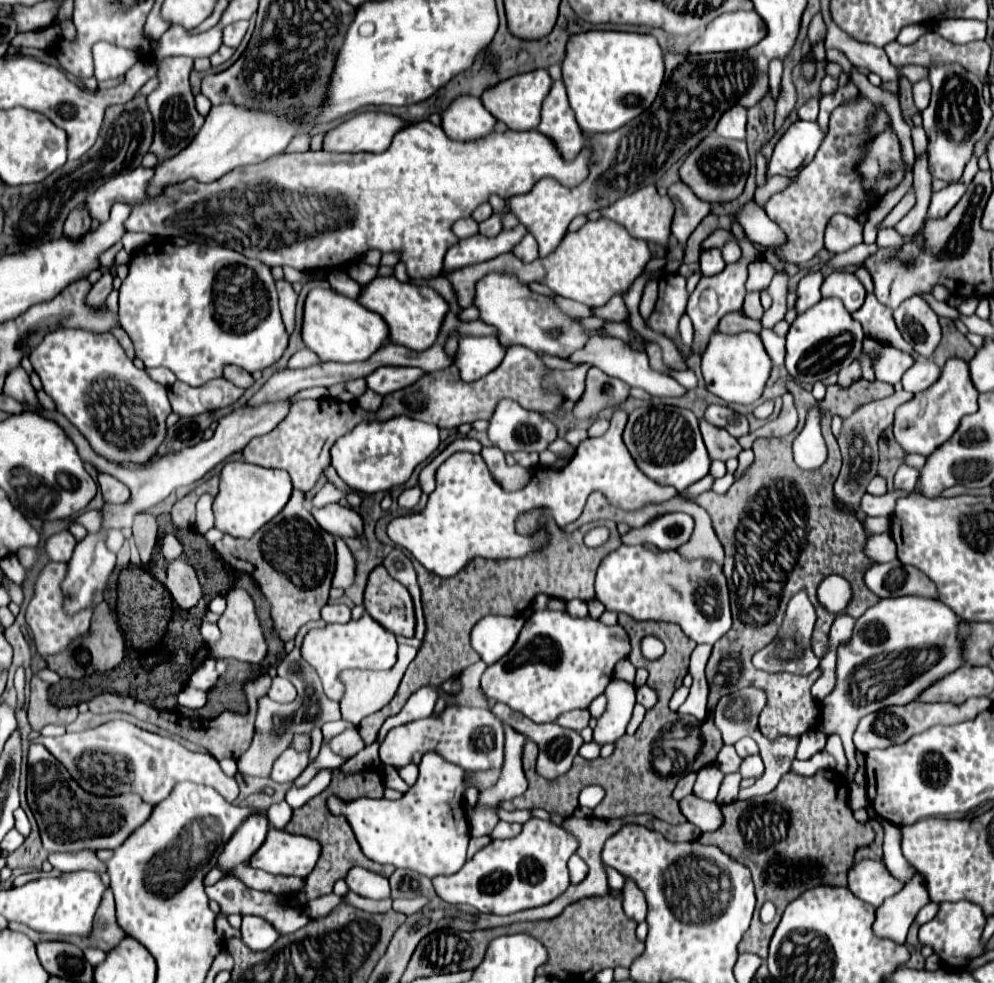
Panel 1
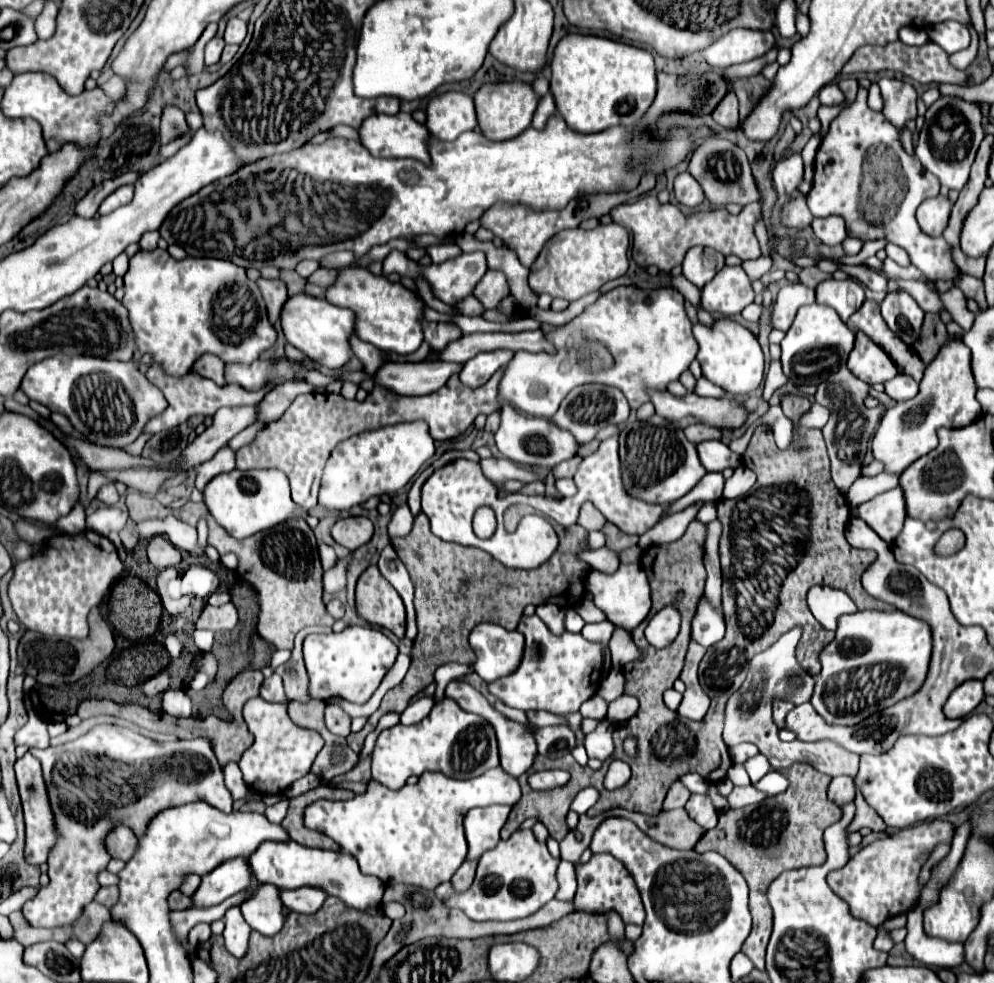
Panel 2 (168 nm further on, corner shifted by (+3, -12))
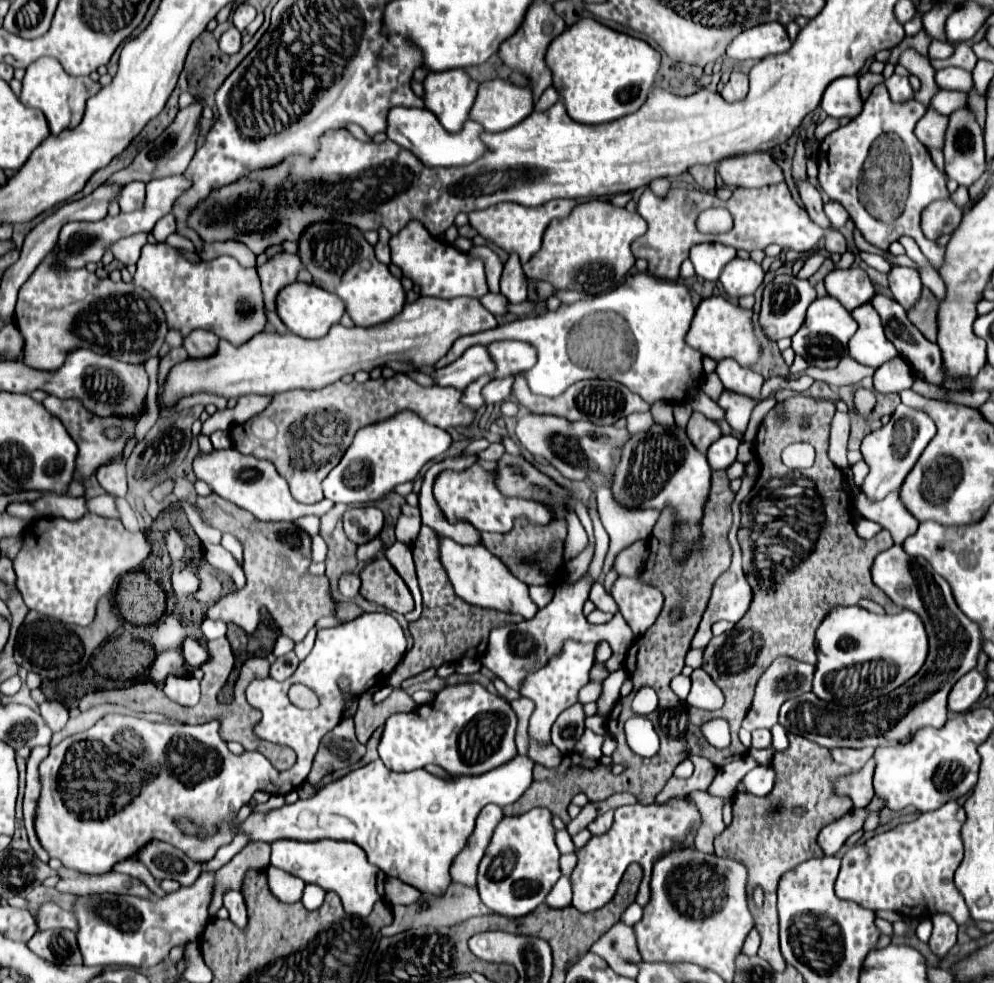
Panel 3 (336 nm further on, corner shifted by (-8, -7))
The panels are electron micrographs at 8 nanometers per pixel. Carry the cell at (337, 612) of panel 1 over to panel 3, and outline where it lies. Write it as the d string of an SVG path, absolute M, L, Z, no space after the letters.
M344 574L340 578L340 594L346 600L354 600L360 594L360 578L356 574Z

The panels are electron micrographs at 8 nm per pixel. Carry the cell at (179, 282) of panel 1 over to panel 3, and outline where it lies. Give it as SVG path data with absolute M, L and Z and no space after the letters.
M166 242L144 244L134 282L160 302L168 318L168 330L178 330L184 338L200 328L212 330L218 338L240 346L266 328L264 298L256 268L244 268L232 256L218 256L210 262L190 262L180 250Z

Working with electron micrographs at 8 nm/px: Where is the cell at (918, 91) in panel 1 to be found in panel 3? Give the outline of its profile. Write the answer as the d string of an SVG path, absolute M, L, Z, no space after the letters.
M944 68L936 72L936 84L942 90L960 90L960 92L968 92L974 82L972 82L972 74L962 70L962 68Z

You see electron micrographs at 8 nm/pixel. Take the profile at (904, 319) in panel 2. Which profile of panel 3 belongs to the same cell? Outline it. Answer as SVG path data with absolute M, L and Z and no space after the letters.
M894 266L892 272L888 274L888 282L890 282L894 300L902 304L904 310L910 310L910 306L916 306L922 294L922 282L920 282L920 274L914 268Z

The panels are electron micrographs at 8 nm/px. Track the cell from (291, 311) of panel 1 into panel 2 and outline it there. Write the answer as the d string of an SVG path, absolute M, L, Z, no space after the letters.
M259 277L257 279L257 287L265 299L265 305L267 305L267 315L269 315L269 321L271 323L277 323L279 321L279 313L281 313L281 307L287 299L287 285L283 279L263 279Z

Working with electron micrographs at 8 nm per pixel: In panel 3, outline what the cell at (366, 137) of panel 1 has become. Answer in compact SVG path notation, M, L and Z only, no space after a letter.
M392 108L388 112L388 128L386 136L400 144L402 148L410 150L416 154L426 166L460 166L460 164L470 164L478 160L484 154L484 144L480 142L480 132L482 126L476 120L470 120L464 124L464 128L458 134L448 134L440 122L434 118L434 114L426 108Z

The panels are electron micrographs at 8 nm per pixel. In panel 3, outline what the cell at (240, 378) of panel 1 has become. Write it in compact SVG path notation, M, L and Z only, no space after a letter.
M194 330L190 336L184 338L184 348L186 348L190 358L208 358L208 356L216 354L218 342L220 340L212 332Z

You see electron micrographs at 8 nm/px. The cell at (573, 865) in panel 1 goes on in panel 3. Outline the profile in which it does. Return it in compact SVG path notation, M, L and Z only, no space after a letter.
M562 876L552 888L552 892L546 896L546 904L552 908L564 908L564 906L570 906L570 902L572 902L570 876Z

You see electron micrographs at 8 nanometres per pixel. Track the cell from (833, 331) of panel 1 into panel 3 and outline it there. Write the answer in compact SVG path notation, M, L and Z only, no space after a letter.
M832 296L816 298L806 312L806 320L804 320L802 328L792 336L792 350L798 356L806 358L806 362L810 366L836 368L838 362L848 354L848 342L856 330L858 330L856 320L836 298L832 298Z

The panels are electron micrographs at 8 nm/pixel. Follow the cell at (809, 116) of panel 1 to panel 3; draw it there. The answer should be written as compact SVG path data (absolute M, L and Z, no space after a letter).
M838 78L832 82L822 96L822 110L832 118L856 118L862 110L862 100L858 94L858 78Z

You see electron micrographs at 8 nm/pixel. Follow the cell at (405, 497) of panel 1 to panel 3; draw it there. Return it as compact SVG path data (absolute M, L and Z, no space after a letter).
M400 514L398 522L396 522L396 538L398 538L398 542L410 546L416 540L416 536L418 536L420 526L422 526L422 522L420 522L418 514L414 514L414 516Z

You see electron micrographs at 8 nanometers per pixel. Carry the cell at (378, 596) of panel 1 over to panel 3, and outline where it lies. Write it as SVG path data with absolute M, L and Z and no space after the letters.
M384 556L372 560L362 570L360 580L362 580L360 594L368 602L374 602L398 614L408 614L414 610L414 602L408 586L404 586L404 580L396 574L392 564Z

